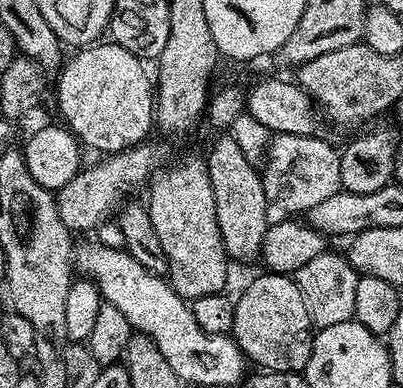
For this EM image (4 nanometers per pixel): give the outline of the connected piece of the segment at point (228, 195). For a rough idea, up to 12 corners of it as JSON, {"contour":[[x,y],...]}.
{"contour":[[228,132],[204,154],[227,259],[262,253],[259,167]]}

